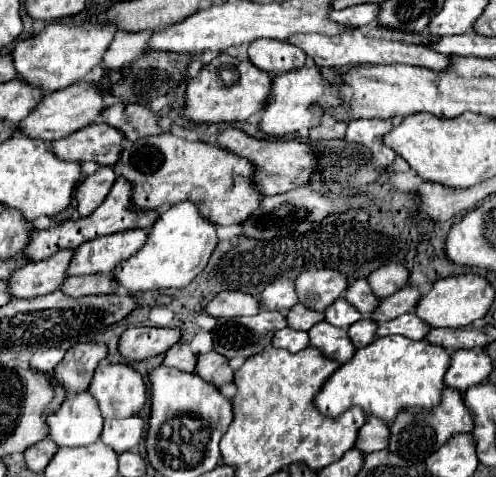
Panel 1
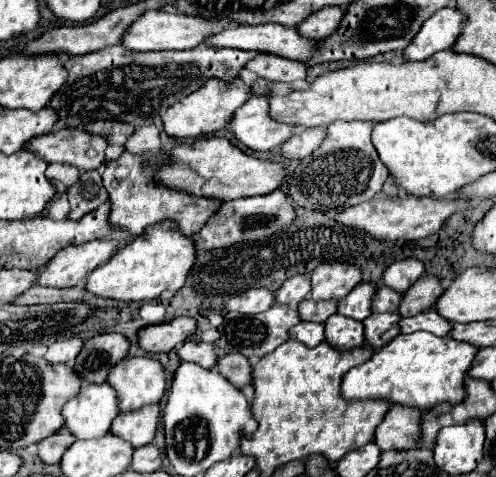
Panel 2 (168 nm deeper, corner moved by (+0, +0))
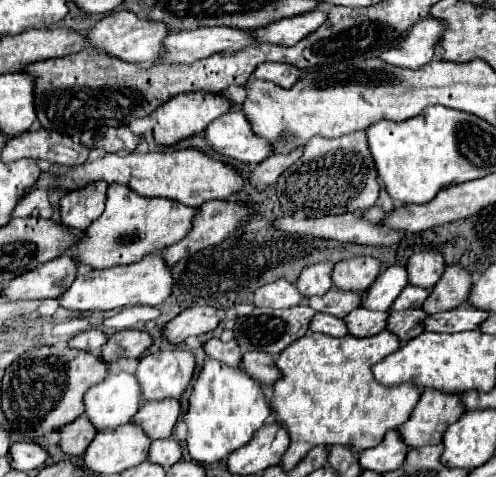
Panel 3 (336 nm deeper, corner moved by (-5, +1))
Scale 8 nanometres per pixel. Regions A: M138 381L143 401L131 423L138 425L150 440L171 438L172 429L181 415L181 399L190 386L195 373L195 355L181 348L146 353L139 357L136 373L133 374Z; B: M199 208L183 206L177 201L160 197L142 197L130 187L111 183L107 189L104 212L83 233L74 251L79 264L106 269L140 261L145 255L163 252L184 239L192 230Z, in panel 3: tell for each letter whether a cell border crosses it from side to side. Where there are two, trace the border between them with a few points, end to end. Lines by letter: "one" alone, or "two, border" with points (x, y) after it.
A: two, border (180, 399), (178, 397), (169, 397), (160, 400), (143, 400)
B: one

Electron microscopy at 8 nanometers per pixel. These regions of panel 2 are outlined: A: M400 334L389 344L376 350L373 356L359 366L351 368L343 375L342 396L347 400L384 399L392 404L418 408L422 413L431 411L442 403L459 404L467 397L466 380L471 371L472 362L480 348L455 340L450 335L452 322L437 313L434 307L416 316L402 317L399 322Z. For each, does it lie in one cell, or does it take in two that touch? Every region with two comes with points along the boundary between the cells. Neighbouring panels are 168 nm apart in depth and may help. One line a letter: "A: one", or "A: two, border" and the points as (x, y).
A: two, border (400, 333), (426, 330), (436, 335), (449, 335)

